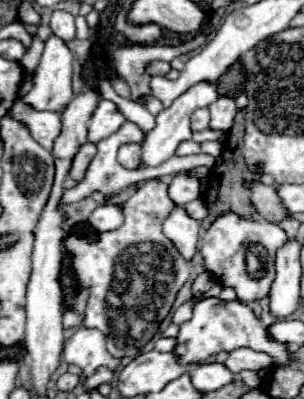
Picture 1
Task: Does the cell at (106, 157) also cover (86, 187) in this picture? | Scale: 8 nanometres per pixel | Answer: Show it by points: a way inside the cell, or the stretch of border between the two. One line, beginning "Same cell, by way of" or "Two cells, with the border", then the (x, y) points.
Same cell, by way of (101, 170)

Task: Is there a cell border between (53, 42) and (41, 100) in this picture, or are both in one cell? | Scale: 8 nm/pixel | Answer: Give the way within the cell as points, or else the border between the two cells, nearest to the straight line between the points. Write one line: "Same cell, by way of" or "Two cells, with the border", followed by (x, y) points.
Same cell, by way of (46, 71)

